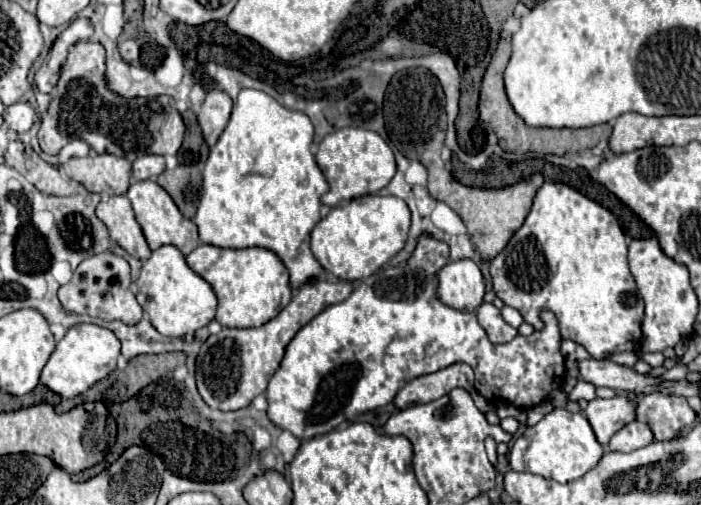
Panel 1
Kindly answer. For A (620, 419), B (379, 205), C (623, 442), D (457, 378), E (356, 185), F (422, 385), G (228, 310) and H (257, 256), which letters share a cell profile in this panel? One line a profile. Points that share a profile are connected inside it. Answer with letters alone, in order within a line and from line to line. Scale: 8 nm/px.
A
B
C
D F
E
G H

